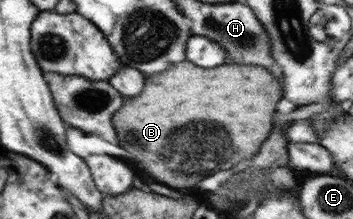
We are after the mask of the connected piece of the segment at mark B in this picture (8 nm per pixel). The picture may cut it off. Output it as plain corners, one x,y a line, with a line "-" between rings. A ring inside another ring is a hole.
178,62
178,66
170,66
166,74
148,76
142,92
134,98
128,98
122,104
122,110
114,113
112,122
115,130
118,128
118,146
124,148
130,158
142,166
142,170
146,170
148,176
170,188
176,188
176,178
198,176
202,180
212,172
228,170
236,162
254,156
262,140
268,136
274,104
278,100
280,82
262,66
226,64
218,66
218,70
202,70
192,62

